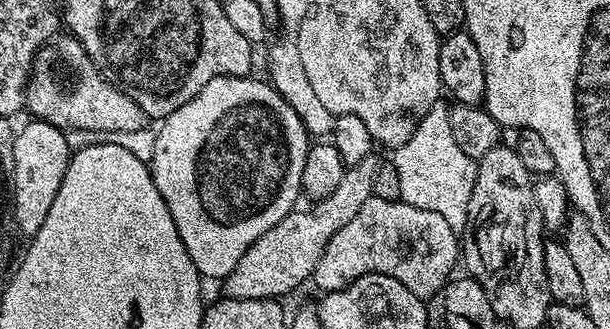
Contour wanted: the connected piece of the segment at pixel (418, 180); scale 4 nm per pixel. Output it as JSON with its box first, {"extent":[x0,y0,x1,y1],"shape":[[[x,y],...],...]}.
{"extent":[395,103,477,235],"shape":[[[441,103],[434,105],[419,127],[415,127],[415,135],[396,149],[395,164],[399,171],[401,200],[443,215],[443,220],[461,235],[467,223],[467,203],[471,203],[471,191],[475,187],[477,161],[463,155],[459,143],[455,143],[449,109],[443,106]]]}

